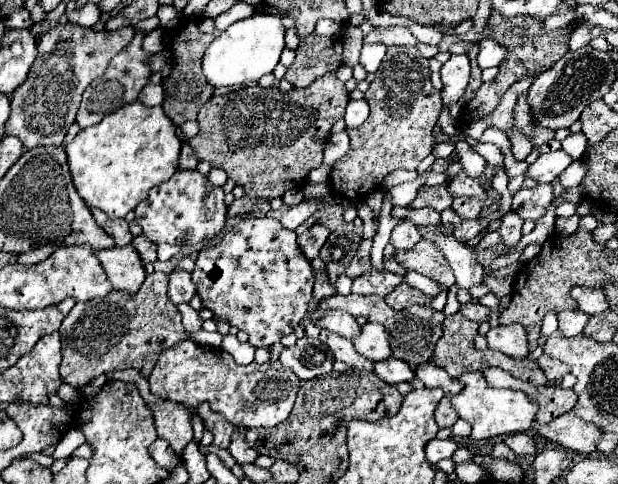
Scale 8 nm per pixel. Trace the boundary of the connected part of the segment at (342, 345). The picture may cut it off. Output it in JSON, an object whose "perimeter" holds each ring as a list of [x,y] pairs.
{"perimeter":[[[306,324],[306,334],[308,334],[310,338],[316,338],[316,340],[324,342],[324,344],[332,350],[332,354],[334,354],[336,360],[346,362],[346,364],[352,366],[352,368],[360,368],[360,370],[368,370],[368,372],[374,370],[374,362],[370,362],[370,360],[366,360],[362,354],[358,354],[358,352],[354,350],[354,346],[352,346],[350,340],[346,340],[346,338],[334,334],[334,332],[316,328],[314,324]]]}

